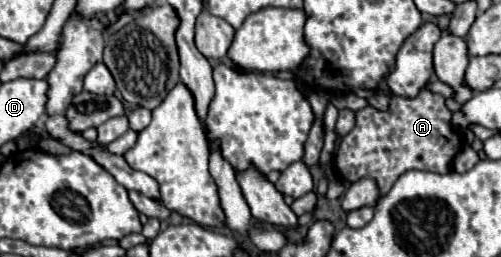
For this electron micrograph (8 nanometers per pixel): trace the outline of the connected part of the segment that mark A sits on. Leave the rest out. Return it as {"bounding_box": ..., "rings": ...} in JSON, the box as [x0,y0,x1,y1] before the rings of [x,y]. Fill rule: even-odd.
{"bounding_box":[333,88,463,196],"rings":[[[427,88],[413,100],[393,96],[385,112],[365,106],[355,112],[355,128],[337,144],[333,158],[335,170],[347,184],[359,182],[361,178],[375,178],[379,182],[379,196],[385,196],[407,170],[447,174],[451,172],[453,158],[463,148],[463,136],[451,118],[453,112],[447,108],[445,98]]]}

